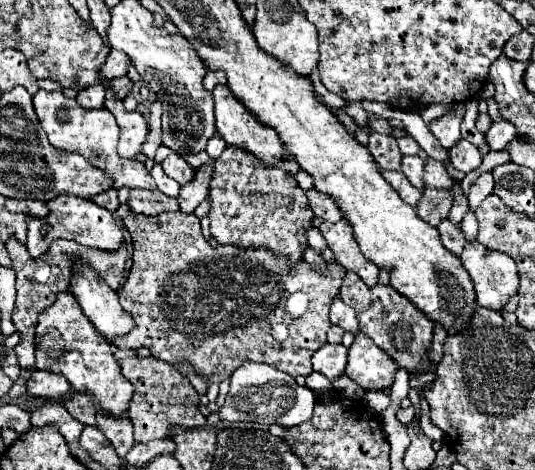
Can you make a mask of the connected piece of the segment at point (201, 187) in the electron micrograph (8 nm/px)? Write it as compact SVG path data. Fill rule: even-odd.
M211 160L209 166L201 168L201 170L197 172L197 176L193 178L193 182L189 182L187 186L181 188L181 194L179 194L179 198L177 198L181 212L191 214L191 212L199 206L199 202L207 196L207 192L209 192L209 182L211 182L211 174L213 174L213 166L215 166L215 162Z

